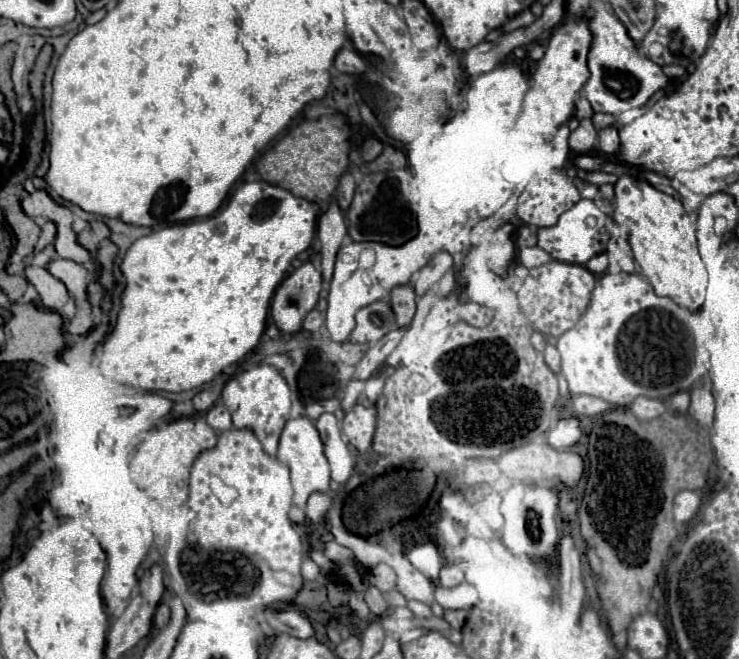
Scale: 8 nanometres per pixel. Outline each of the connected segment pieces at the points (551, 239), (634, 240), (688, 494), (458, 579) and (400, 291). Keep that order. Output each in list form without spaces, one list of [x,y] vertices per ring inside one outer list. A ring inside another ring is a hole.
[[[579,200],[573,208],[569,208],[567,212],[561,214],[561,218],[557,220],[555,226],[537,228],[537,238],[539,238],[537,246],[543,248],[551,258],[555,258],[559,262],[585,266],[593,256],[603,254],[607,250],[605,242],[601,240],[601,236],[607,236],[607,232],[603,230],[605,220],[607,220],[605,212],[599,210],[593,200]]]
[[[621,176],[615,184],[615,222],[625,222],[631,230],[629,246],[635,262],[641,266],[643,278],[651,282],[659,296],[671,298],[675,304],[695,312],[701,310],[707,292],[707,268],[697,250],[695,224],[683,210],[681,202],[647,182]]]
[[[683,490],[675,496],[675,508],[673,508],[673,516],[677,522],[689,522],[695,512],[701,506],[701,496],[697,492],[691,490]]]
[[[445,566],[443,572],[441,572],[441,584],[443,584],[445,588],[453,588],[453,586],[461,584],[463,580],[465,580],[465,574],[463,574],[463,570],[457,568],[457,566]]]
[[[411,284],[395,286],[391,290],[391,308],[395,310],[397,328],[409,328],[417,310],[417,294]]]

